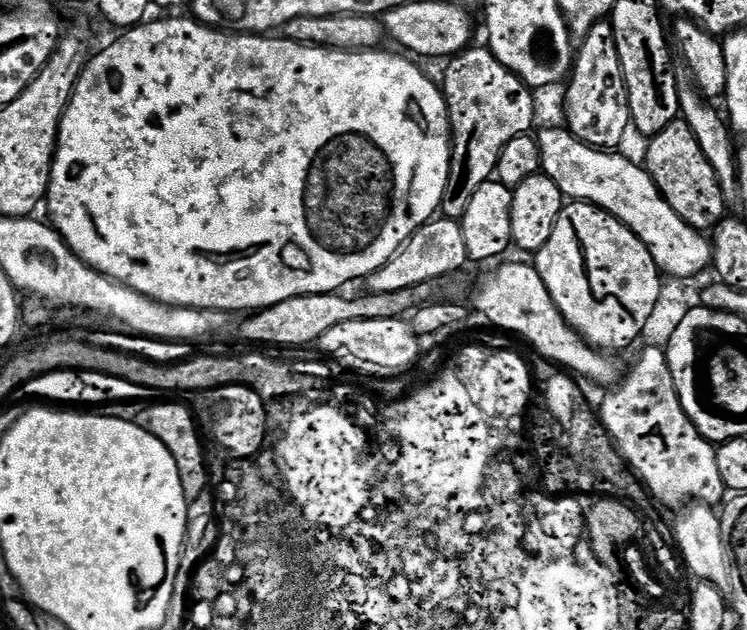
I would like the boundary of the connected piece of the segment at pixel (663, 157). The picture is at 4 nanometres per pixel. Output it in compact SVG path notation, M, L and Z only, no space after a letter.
M677 118L657 136L651 137L647 144L647 172L652 176L657 189L674 212L692 228L715 229L726 216L724 212L726 193L716 177L714 166L710 166L706 154L702 154L702 146L698 146L698 138L694 138L694 130L690 130L690 126L684 119Z

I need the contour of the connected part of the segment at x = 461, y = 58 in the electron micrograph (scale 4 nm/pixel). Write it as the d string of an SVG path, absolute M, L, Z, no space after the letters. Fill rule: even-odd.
M469 47L451 57L448 73L442 79L448 116L452 119L452 173L448 193L444 195L442 216L446 220L463 221L466 206L474 192L496 175L496 167L504 147L514 138L531 133L536 120L536 100L529 88L487 47Z

